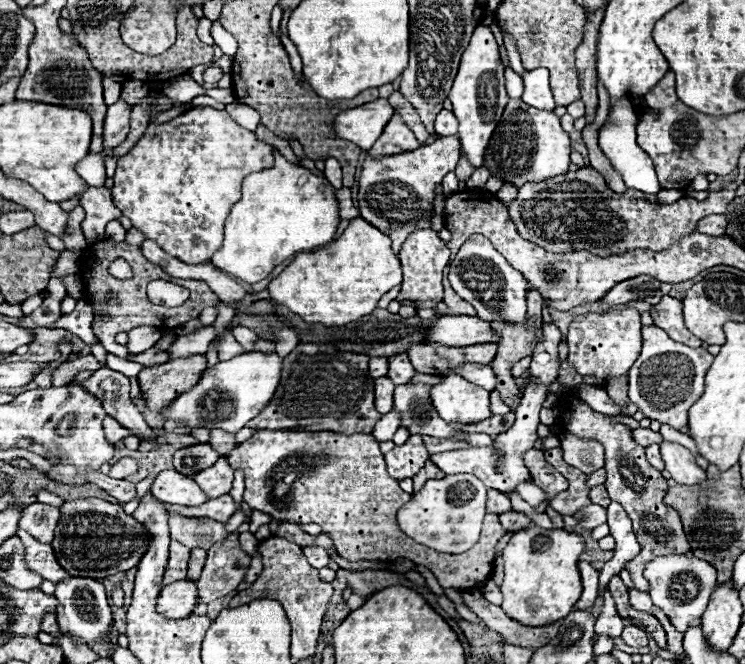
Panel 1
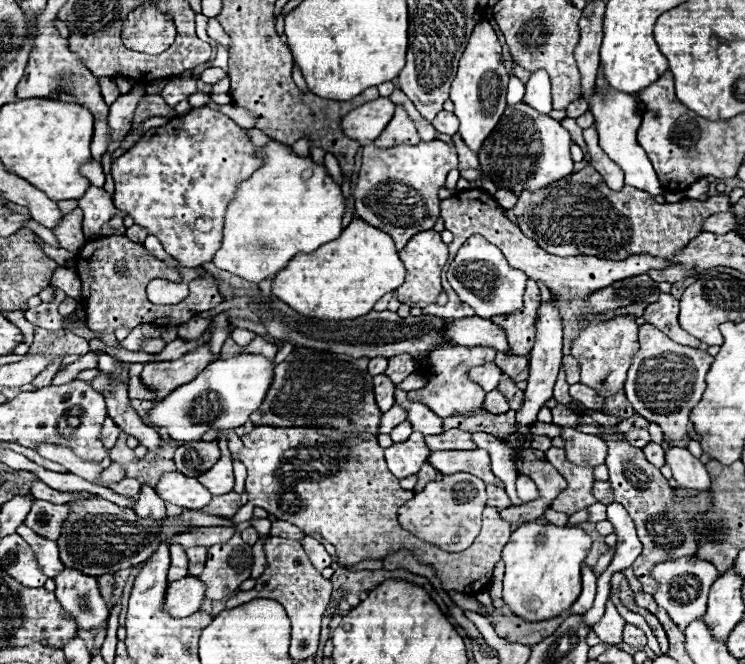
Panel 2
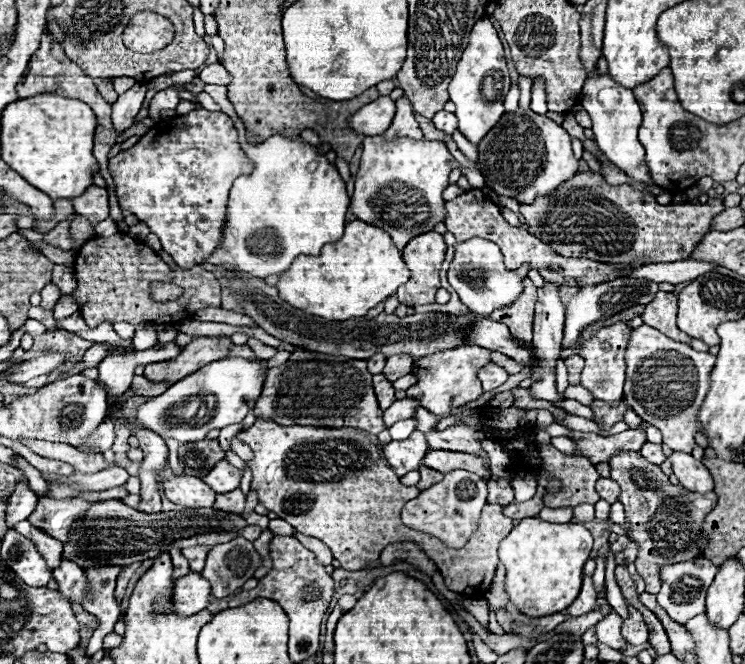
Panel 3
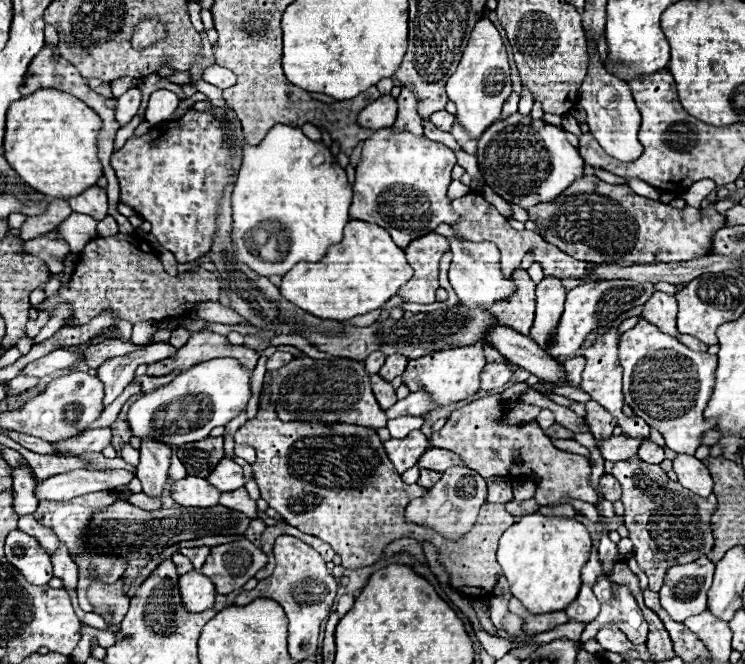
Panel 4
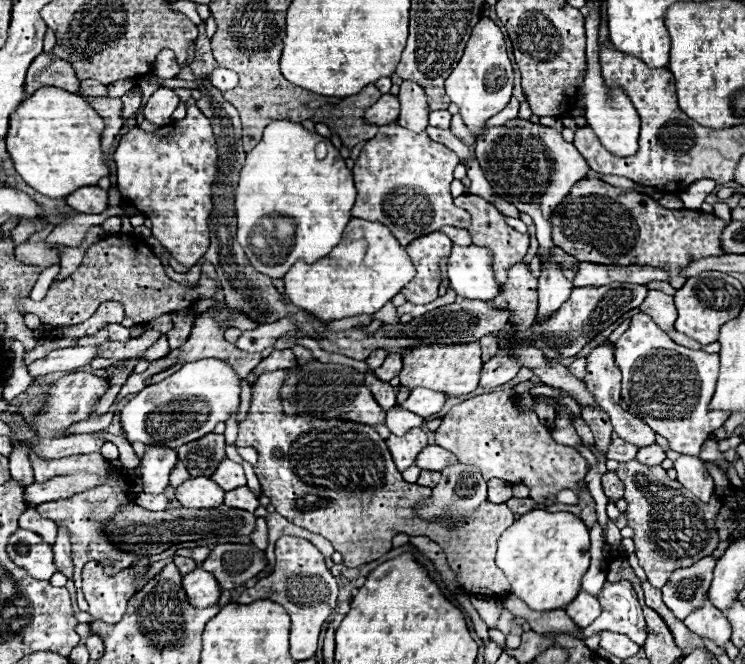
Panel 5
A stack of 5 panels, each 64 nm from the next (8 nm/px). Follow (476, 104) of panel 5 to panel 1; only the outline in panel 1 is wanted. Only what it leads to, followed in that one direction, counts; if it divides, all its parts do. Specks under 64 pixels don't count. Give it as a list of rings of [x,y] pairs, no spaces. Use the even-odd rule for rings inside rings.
[[[482,24],[476,26],[470,38],[470,44],[466,46],[462,54],[460,68],[458,68],[458,74],[454,78],[454,86],[448,98],[454,104],[452,112],[460,120],[458,138],[462,142],[462,148],[466,150],[470,162],[478,168],[484,162],[484,150],[508,102],[506,88],[504,88],[504,64],[500,60],[500,50],[494,40],[494,34],[490,32],[488,26],[482,26]],[[470,86],[472,86],[472,92],[470,92]]]

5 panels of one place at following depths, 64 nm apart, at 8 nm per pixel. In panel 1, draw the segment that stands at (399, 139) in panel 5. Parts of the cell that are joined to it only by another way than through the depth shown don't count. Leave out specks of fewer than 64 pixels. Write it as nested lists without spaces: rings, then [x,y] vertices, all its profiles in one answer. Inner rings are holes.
[[[456,136],[438,138],[432,144],[420,146],[416,150],[410,150],[410,152],[400,152],[400,154],[380,156],[380,158],[366,156],[366,160],[362,164],[360,180],[358,180],[358,210],[360,210],[360,216],[366,222],[370,222],[372,226],[376,226],[378,230],[382,230],[386,236],[390,236],[392,238],[392,248],[394,248],[394,252],[398,252],[402,248],[404,240],[408,238],[408,234],[412,234],[416,230],[430,228],[430,224],[432,224],[430,220],[434,216],[432,202],[436,198],[434,186],[438,186],[444,180],[444,176],[456,168],[458,160],[460,160],[460,140]]]

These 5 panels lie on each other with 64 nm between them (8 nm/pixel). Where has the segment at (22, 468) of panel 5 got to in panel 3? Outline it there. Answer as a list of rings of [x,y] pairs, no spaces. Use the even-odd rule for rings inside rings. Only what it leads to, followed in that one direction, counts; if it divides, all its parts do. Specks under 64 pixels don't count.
[[[18,482],[14,494],[8,498],[8,512],[6,512],[6,522],[12,528],[16,522],[26,520],[28,514],[32,514],[32,510],[38,504],[38,496],[30,490],[28,482]]]

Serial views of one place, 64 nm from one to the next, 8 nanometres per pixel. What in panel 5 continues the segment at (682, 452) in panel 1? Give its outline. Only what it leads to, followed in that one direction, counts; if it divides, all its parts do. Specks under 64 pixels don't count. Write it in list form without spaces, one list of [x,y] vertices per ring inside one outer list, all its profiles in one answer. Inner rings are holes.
[[[680,456],[674,462],[674,468],[678,472],[678,482],[686,490],[690,490],[696,498],[700,498],[702,502],[708,502],[714,496],[714,482],[700,458]]]

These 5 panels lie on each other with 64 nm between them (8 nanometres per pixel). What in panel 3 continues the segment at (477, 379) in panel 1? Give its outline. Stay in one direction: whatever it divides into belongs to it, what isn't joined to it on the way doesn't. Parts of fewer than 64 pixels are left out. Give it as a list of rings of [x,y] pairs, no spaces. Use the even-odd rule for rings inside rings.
[[[490,362],[488,366],[484,366],[482,370],[478,370],[478,378],[482,380],[482,388],[486,392],[498,388],[500,384],[504,384],[508,380],[508,372],[500,366],[496,366],[494,362]]]

